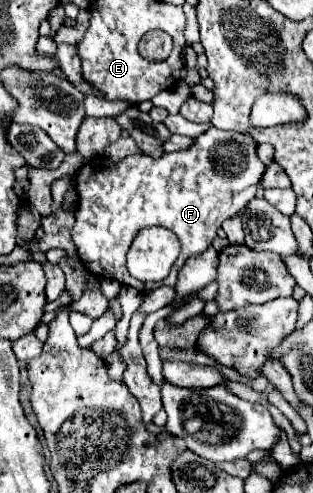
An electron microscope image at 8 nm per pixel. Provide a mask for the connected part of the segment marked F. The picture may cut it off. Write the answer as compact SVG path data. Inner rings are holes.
M210 128L202 136L196 138L194 146L184 152L172 152L164 154L162 158L154 160L144 154L126 156L120 162L112 162L106 156L94 158L90 162L84 162L84 166L76 172L76 192L78 192L78 208L76 208L76 222L72 228L72 240L78 248L78 256L86 270L100 278L116 278L124 286L132 286L138 292L150 292L158 286L176 286L176 274L182 268L182 264L190 256L202 254L212 240L216 238L216 230L220 224L238 212L246 208L246 204L256 196L258 182L264 174L264 164L256 156L256 142L252 138L246 138L246 134L240 132L226 132L218 128ZM158 224L162 228L174 230L174 234L180 240L180 258L174 262L170 274L162 282L140 282L130 276L126 270L126 252L134 240L134 236L144 228Z

